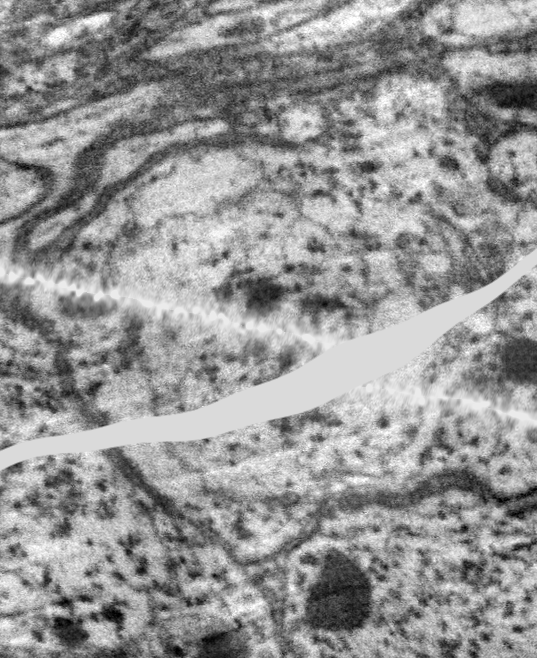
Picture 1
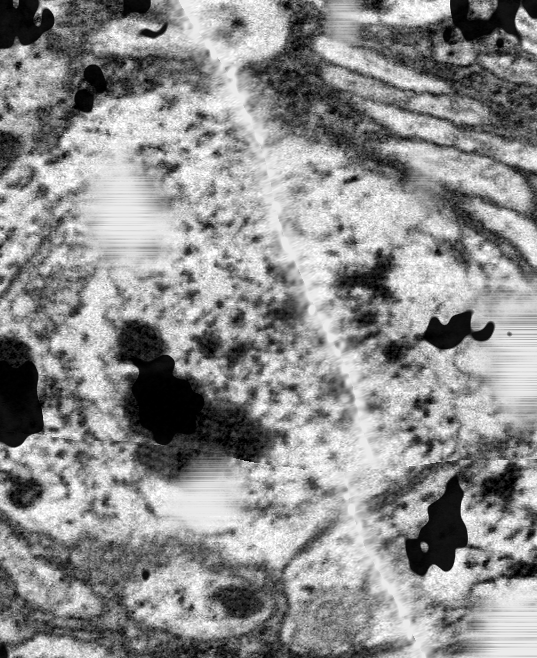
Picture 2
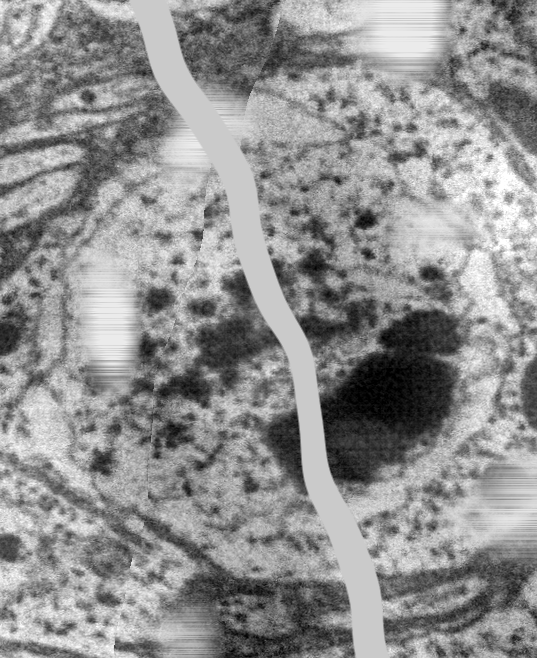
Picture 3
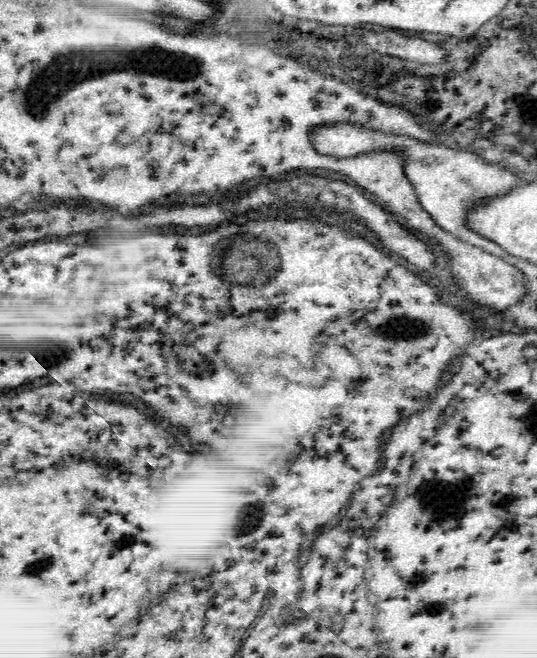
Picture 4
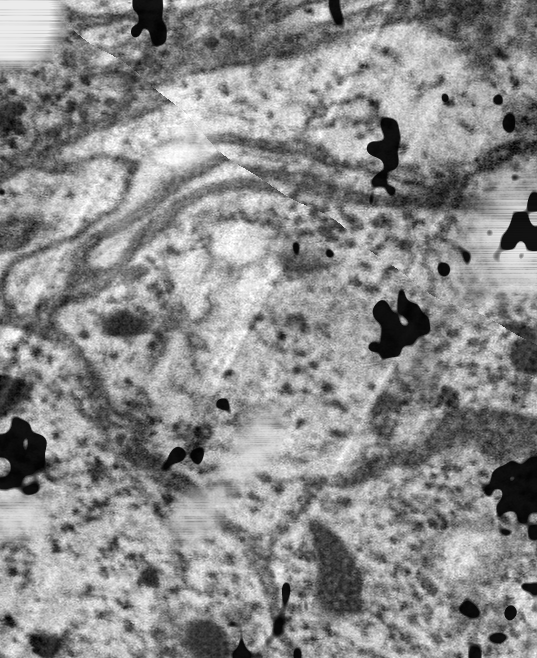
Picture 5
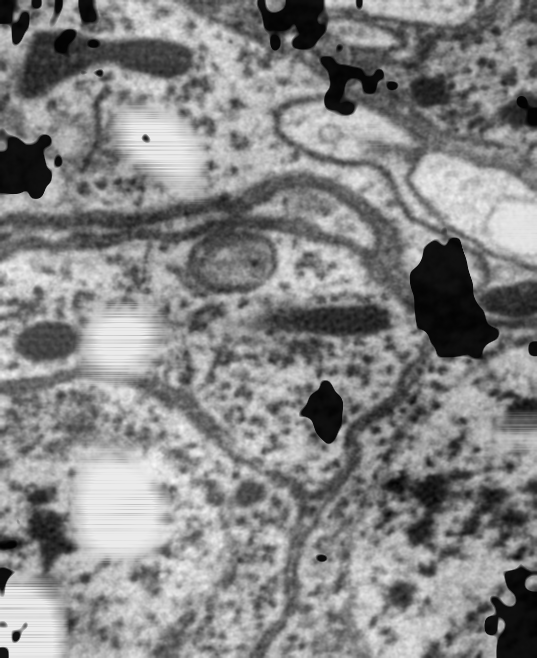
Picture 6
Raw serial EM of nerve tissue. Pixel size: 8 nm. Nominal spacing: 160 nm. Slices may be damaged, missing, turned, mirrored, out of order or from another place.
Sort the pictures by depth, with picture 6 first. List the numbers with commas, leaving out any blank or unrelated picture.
6, 4, 5, 1, 2, 3

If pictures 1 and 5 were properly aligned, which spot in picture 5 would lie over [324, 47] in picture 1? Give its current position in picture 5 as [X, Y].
[329, 57]

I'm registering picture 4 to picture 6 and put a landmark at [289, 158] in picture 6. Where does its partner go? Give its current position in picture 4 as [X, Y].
[301, 168]

